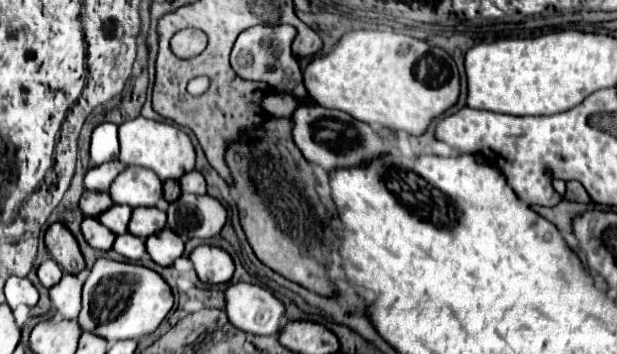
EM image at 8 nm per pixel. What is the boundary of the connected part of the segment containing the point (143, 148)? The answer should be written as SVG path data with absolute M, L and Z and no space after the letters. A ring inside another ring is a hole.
M143 116L127 120L119 126L119 144L121 144L121 154L119 154L121 162L127 162L129 166L133 164L145 166L153 170L163 182L169 178L179 180L181 174L195 168L195 148L191 138L179 126L169 122L157 122Z

